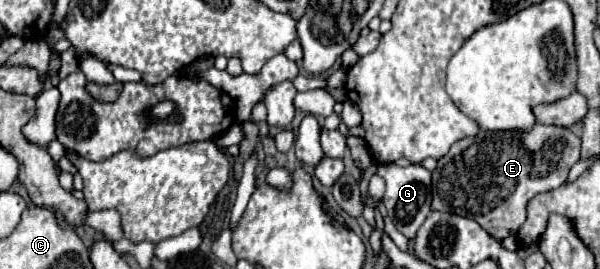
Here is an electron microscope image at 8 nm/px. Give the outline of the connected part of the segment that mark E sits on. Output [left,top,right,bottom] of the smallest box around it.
[431,124,581,240]

